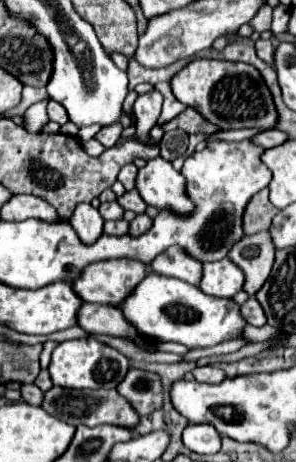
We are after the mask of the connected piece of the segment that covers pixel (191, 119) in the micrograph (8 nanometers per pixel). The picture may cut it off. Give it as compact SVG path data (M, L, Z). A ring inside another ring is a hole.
M186 108L186 110L182 112L182 116L176 116L174 120L170 120L170 122L166 122L166 124L160 124L160 128L162 128L162 130L176 130L176 128L180 128L180 130L184 130L184 132L188 132L188 134L196 134L196 132L214 134L214 132L218 132L218 128L216 128L214 124L206 122L206 120L204 120L196 110L192 110L192 108Z

